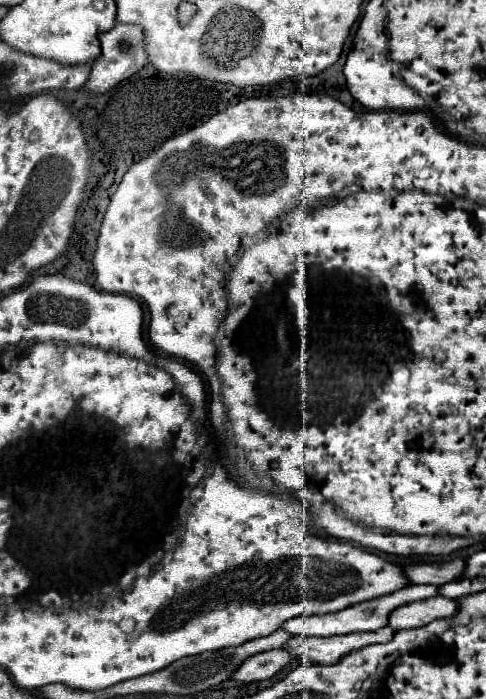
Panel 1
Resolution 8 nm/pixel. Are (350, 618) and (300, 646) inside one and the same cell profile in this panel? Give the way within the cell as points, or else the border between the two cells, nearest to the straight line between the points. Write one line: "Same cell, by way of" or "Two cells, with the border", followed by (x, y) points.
Two cells, with the border (294, 636), (298, 635), (311, 637), (332, 637), (335, 635), (346, 635), (347, 633), (378, 631), (381, 630), (383, 627), (388, 626)

